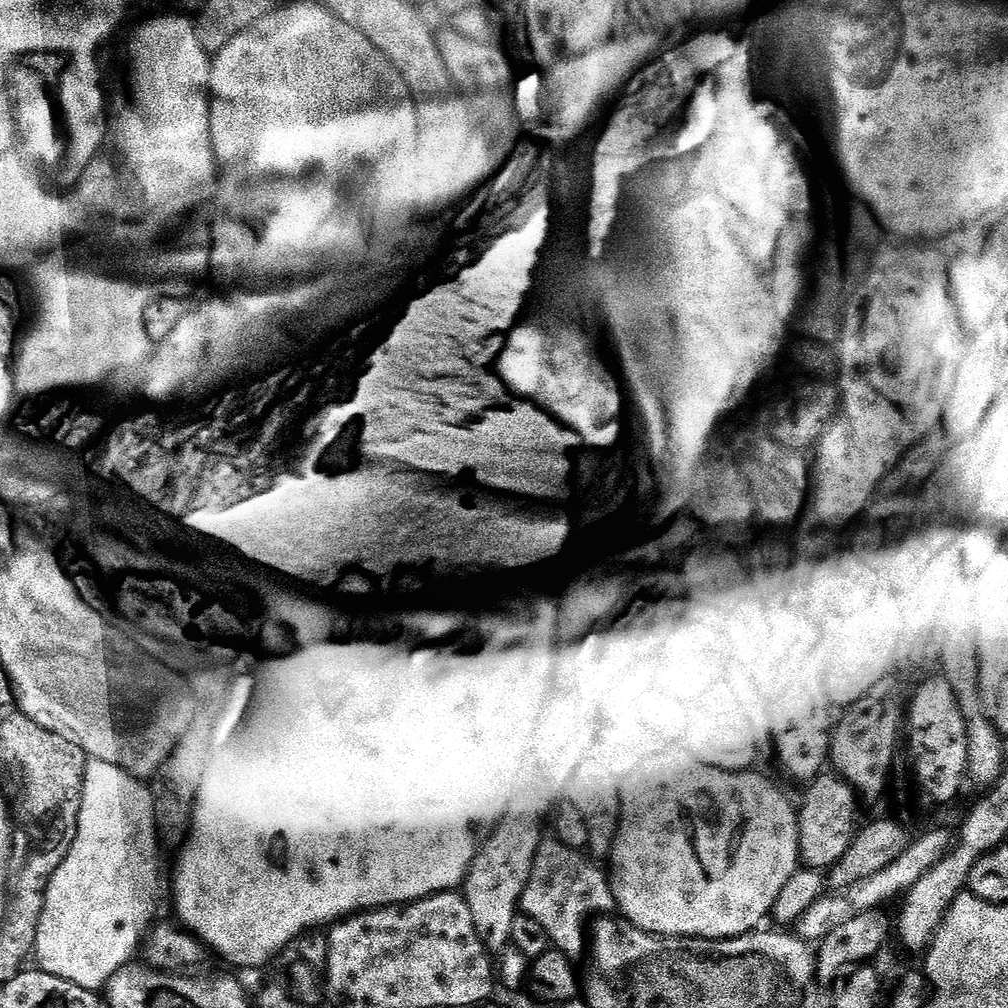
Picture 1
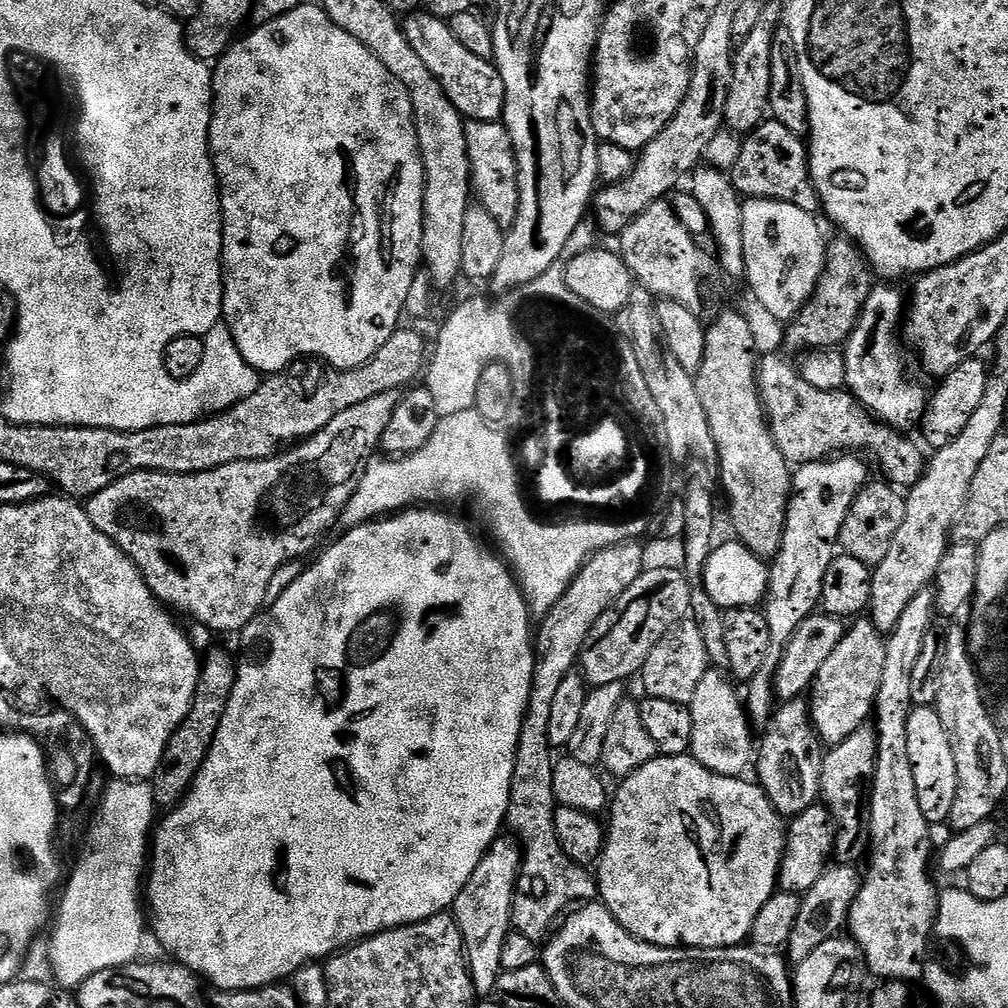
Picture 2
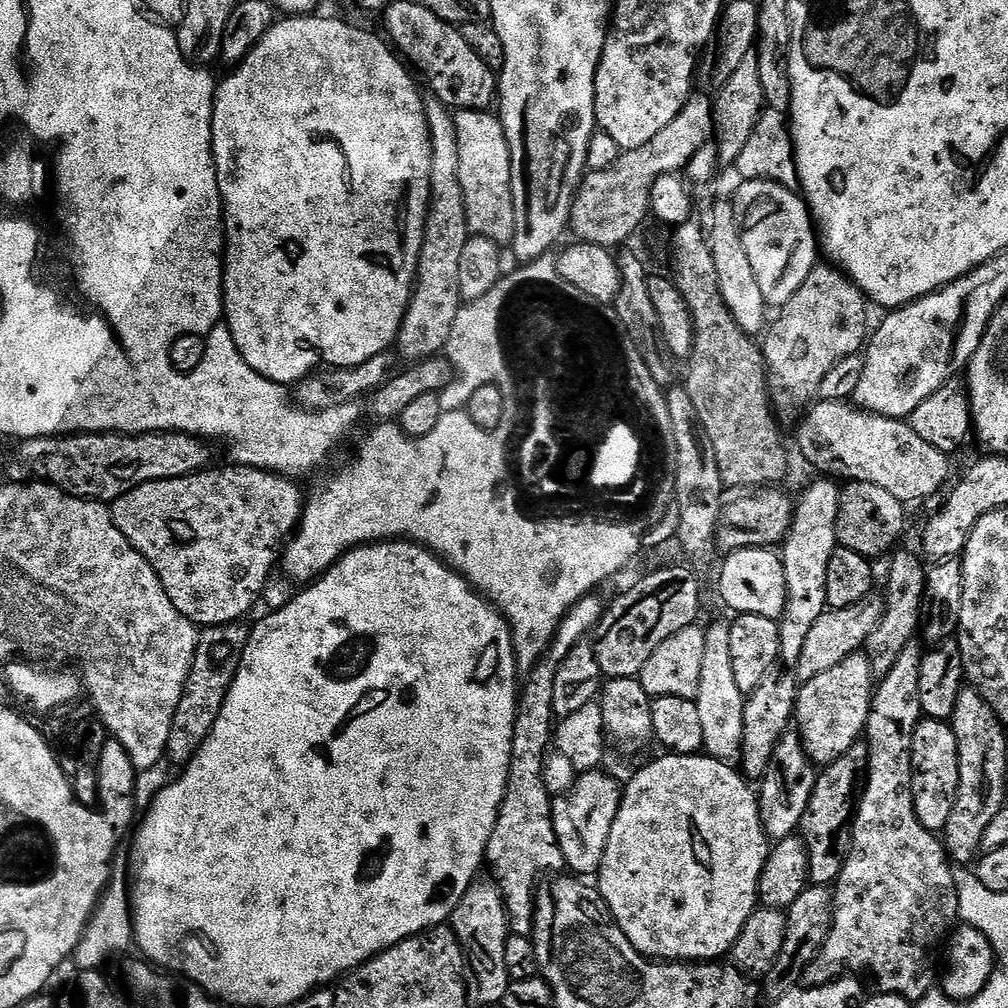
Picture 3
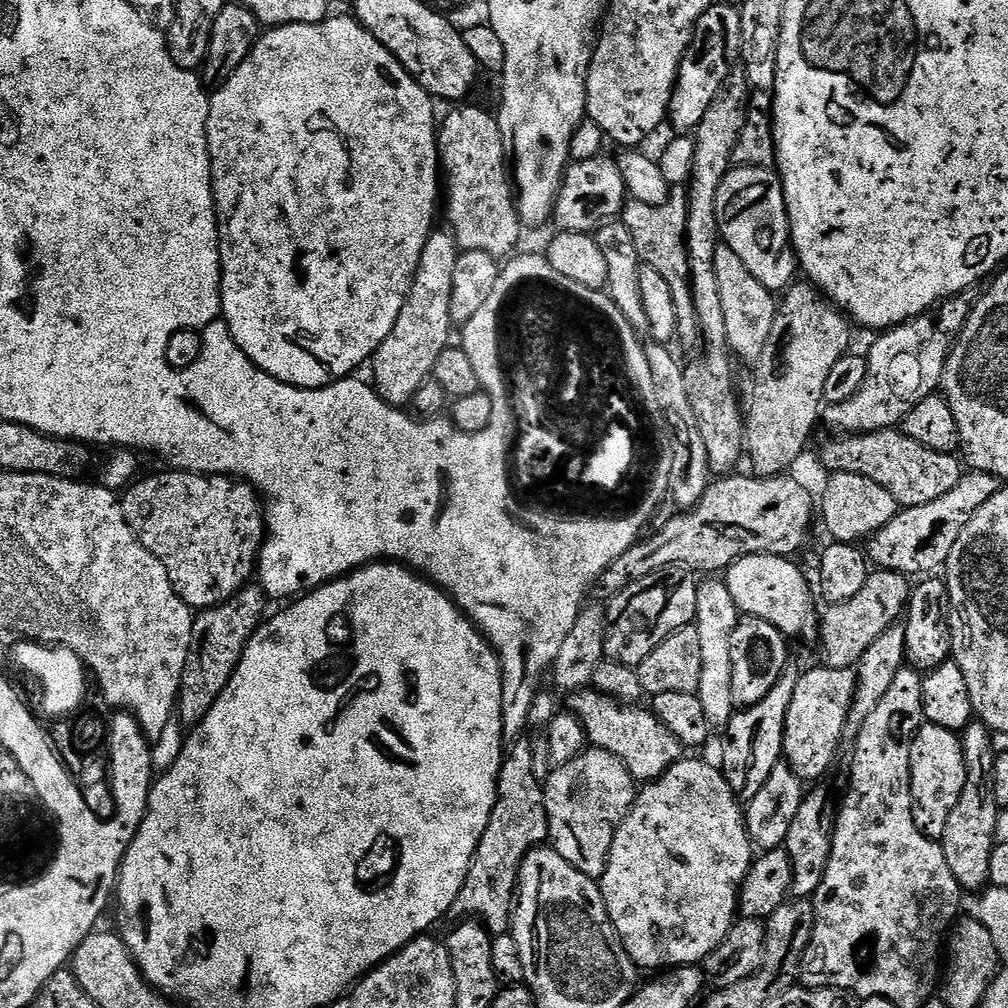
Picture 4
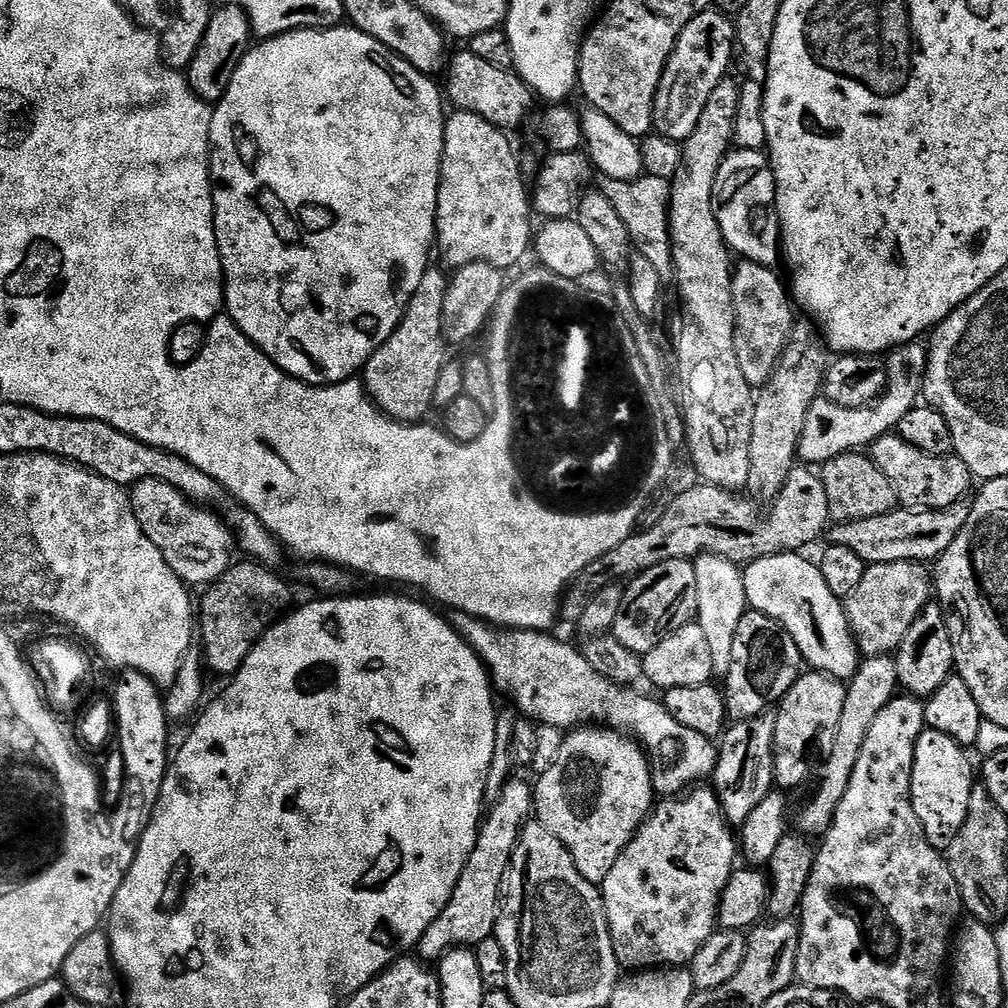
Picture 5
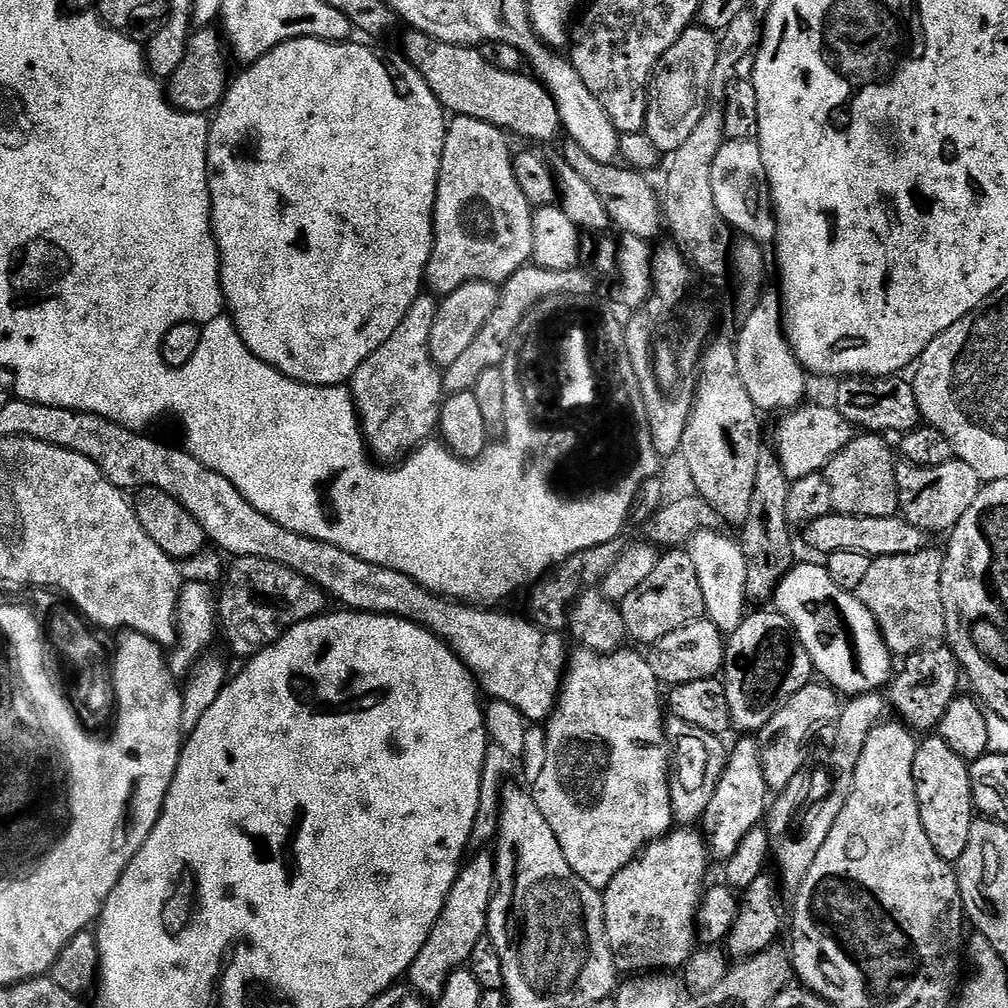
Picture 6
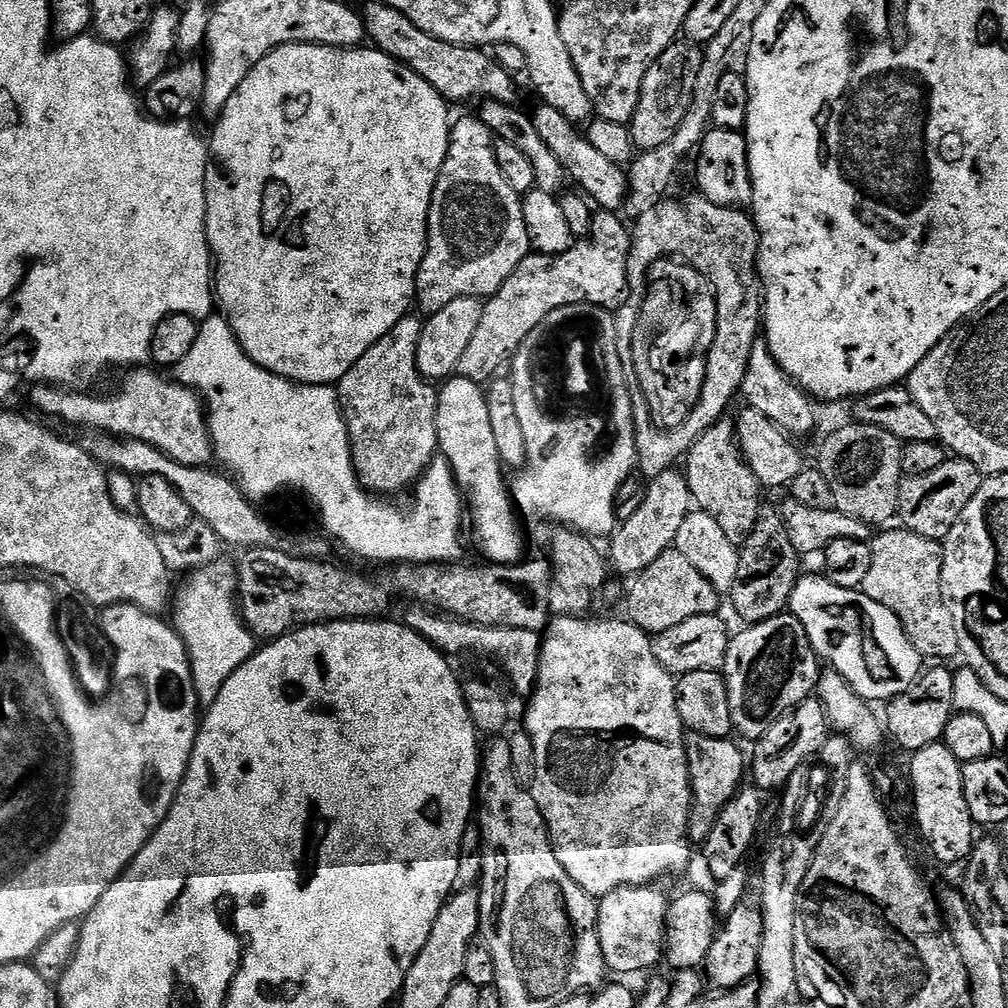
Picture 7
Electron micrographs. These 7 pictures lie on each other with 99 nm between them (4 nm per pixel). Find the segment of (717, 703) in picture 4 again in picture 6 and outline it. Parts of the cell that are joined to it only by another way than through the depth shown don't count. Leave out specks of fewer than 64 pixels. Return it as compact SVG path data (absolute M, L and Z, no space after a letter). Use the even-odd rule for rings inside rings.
M702 528L699 532L692 535L692 539L688 541L686 550L690 554L690 562L694 562L694 570L698 570L698 583L702 586L702 598L704 599L704 610L707 619L714 622L714 626L718 626L718 630L725 634L731 634L738 630L738 626L744 621L746 615L746 558L744 552L740 549L739 543L735 539L732 540L728 536L723 536L720 530L711 528Z

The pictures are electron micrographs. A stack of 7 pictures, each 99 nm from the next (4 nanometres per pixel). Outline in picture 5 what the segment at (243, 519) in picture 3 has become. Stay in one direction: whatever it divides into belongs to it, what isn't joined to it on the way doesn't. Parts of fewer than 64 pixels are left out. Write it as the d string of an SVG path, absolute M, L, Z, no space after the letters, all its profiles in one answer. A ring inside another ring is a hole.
M139 480L131 485L130 499L138 526L158 546L162 558L185 585L207 586L233 563L234 537L231 528L215 511L187 500L179 490L161 480Z

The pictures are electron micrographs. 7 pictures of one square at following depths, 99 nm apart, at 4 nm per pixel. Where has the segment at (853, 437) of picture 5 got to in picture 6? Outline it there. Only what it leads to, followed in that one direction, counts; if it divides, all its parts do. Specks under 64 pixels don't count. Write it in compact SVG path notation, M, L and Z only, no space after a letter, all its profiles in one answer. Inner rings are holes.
M805 403L789 411L776 428L776 445L774 451L782 462L782 470L788 481L801 480L815 472L823 472L828 463L837 456L854 435L854 425L835 406L828 408L824 404ZM785 419L785 420L784 420Z

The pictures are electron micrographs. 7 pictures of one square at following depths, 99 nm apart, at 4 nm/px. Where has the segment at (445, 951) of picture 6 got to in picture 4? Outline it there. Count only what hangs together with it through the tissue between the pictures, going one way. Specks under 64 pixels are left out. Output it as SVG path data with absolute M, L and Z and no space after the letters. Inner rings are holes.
M528 738L517 740L507 749L496 787L496 805L490 814L486 834L482 834L482 842L478 842L478 850L451 911L453 917L460 916L456 918L475 918L493 936L503 936L509 931L520 867L526 854L549 839L544 785L534 772L536 755Z

